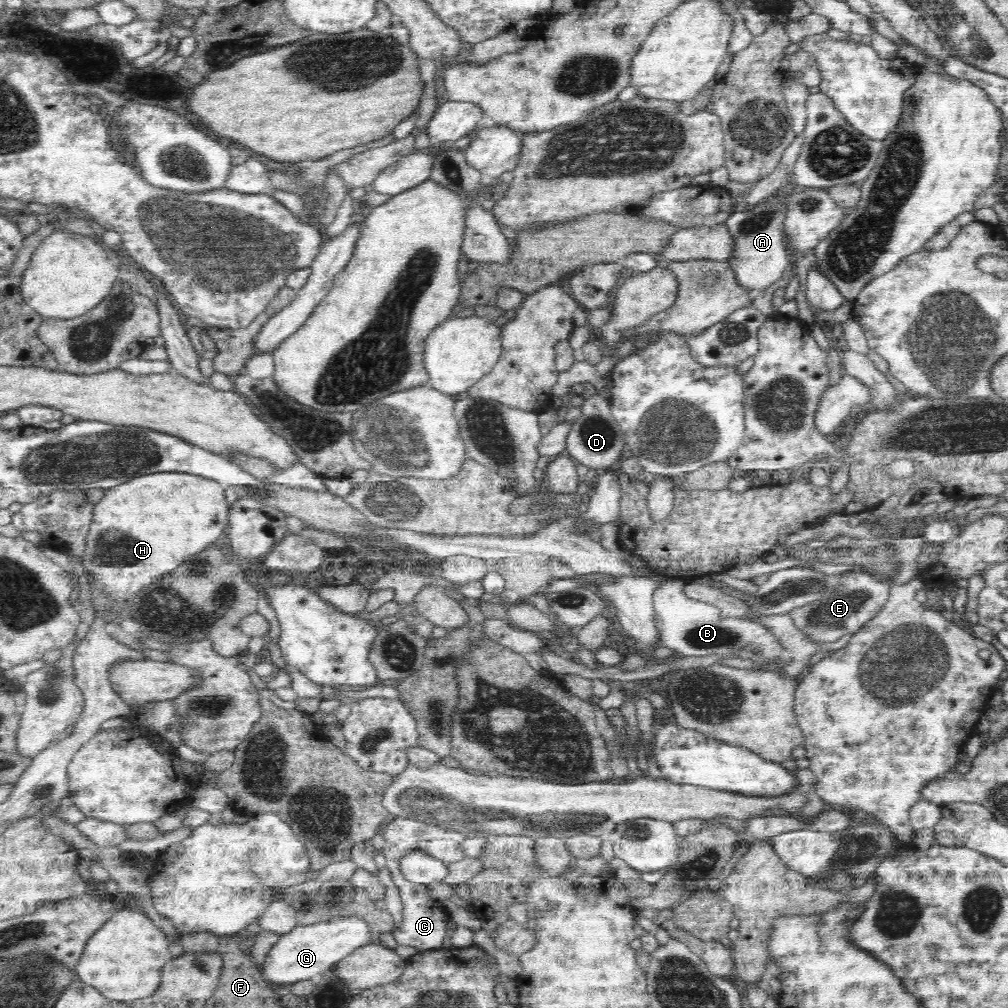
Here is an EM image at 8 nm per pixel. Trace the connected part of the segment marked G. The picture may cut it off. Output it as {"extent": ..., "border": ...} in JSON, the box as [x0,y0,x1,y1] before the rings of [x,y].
{"extent":[261,915,375,986],"border":[[[342,915],[332,922],[320,922],[312,926],[297,926],[284,934],[279,942],[266,954],[261,968],[263,978],[276,986],[292,986],[306,980],[317,980],[335,967],[345,956],[360,947],[375,942],[368,924],[356,916]]]}

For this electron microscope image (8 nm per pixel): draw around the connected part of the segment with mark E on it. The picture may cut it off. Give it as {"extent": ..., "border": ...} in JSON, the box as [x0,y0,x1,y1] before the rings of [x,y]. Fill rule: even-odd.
{"extent":[789,570,892,642],"border":[[[854,570],[842,574],[840,584],[828,587],[821,597],[806,606],[794,608],[789,615],[797,629],[814,642],[836,642],[846,634],[853,635],[872,620],[889,597],[892,580],[882,579],[868,571]]]}

